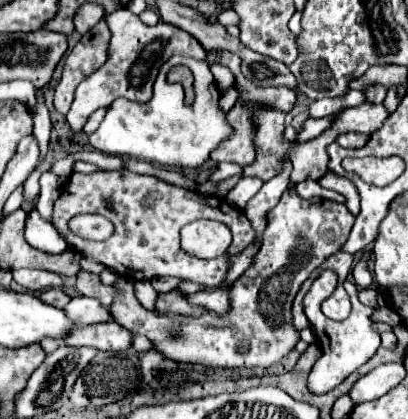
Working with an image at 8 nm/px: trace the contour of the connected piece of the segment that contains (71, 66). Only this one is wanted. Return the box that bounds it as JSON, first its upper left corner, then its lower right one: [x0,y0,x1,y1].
[54,19,110,115]

